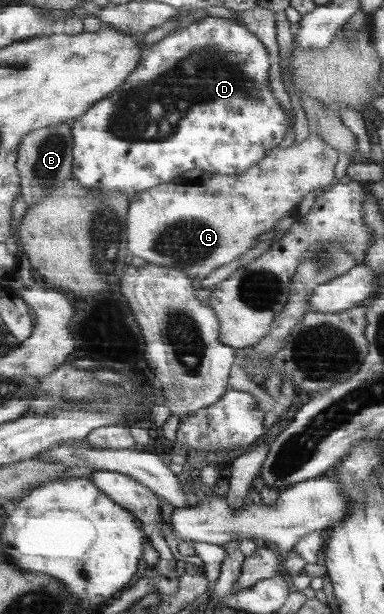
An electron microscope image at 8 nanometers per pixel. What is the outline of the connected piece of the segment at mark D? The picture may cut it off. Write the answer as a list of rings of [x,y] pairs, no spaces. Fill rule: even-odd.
[[[204,17],[195,21],[190,27],[182,29],[174,35],[168,35],[154,47],[144,48],[140,65],[127,79],[119,90],[110,94],[109,98],[97,101],[82,117],[71,123],[74,136],[75,149],[73,152],[73,179],[77,179],[86,189],[94,189],[106,195],[112,195],[115,191],[124,191],[132,202],[136,195],[144,193],[152,187],[180,180],[180,175],[190,169],[204,169],[212,175],[242,175],[251,167],[266,159],[270,151],[276,150],[284,141],[288,127],[293,125],[290,115],[278,99],[274,97],[274,91],[270,87],[270,53],[266,45],[246,25],[240,24],[236,19],[218,19],[216,17]]]

